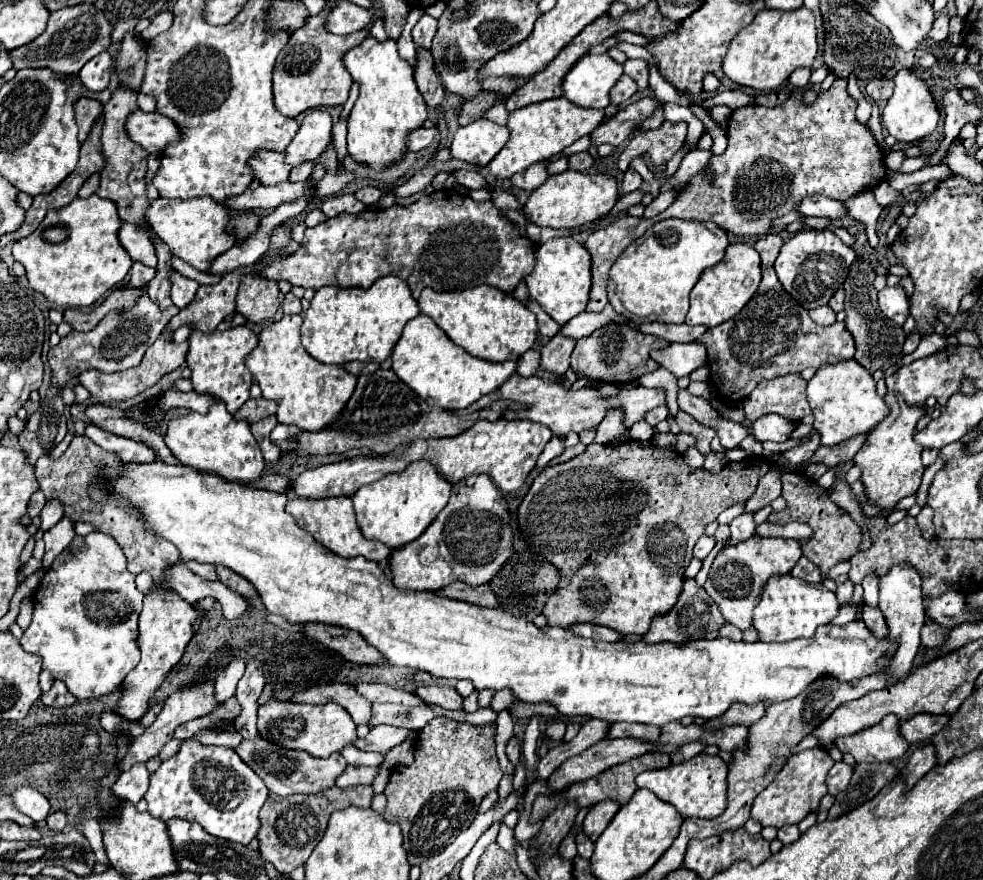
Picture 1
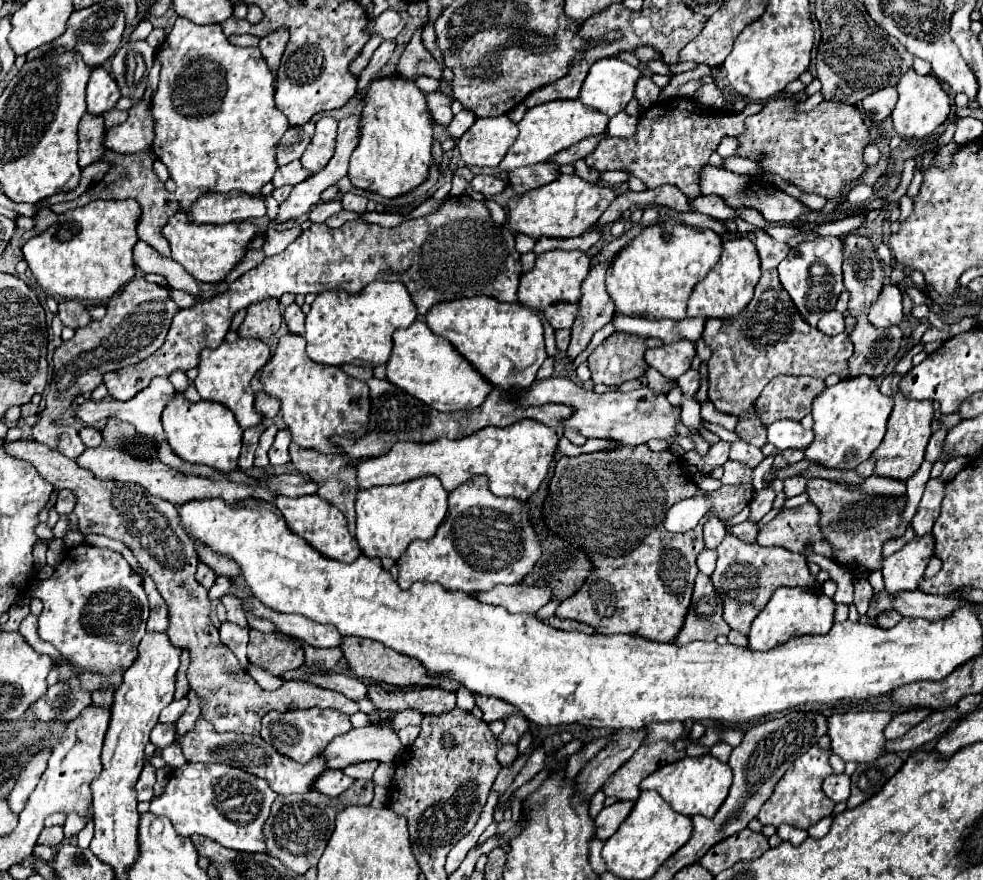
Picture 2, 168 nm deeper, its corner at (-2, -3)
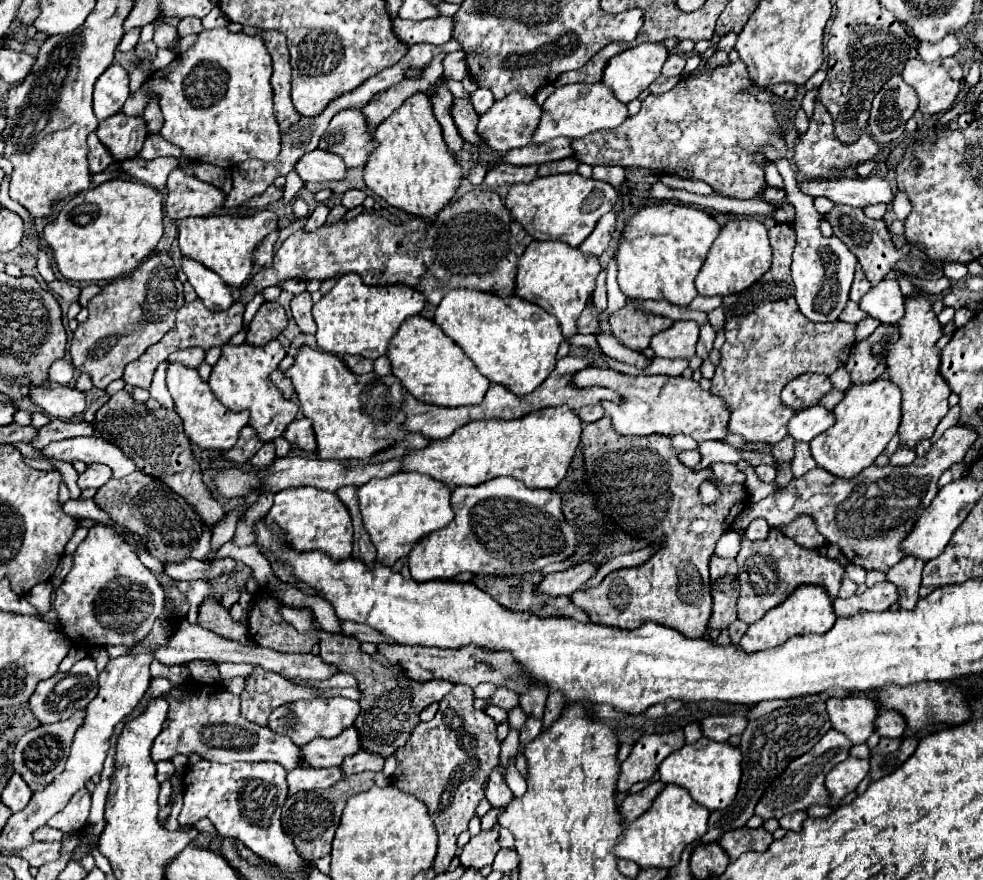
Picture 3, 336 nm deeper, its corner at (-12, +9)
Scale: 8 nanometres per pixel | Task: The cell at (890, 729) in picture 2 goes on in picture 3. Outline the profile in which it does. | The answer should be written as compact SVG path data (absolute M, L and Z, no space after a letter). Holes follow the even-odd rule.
M884 710L878 718L876 718L876 732L880 736L886 736L886 738L900 738L904 736L906 732L906 720L902 714L898 712L890 712L890 710Z

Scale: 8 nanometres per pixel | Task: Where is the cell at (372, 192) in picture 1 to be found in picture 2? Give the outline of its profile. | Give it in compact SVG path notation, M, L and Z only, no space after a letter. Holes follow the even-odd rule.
M348 192L348 194L342 196L342 208L344 208L344 210L362 214L362 212L366 212L366 204L368 204L368 200L366 200L364 196L356 196L356 194L352 194L352 192Z

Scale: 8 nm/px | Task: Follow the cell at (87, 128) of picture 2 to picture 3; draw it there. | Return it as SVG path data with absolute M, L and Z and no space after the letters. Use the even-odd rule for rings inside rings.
M92 132L88 136L88 164L90 164L90 172L102 172L112 164L112 156L108 154L108 148L104 144L100 144L100 138L96 136L96 132Z

